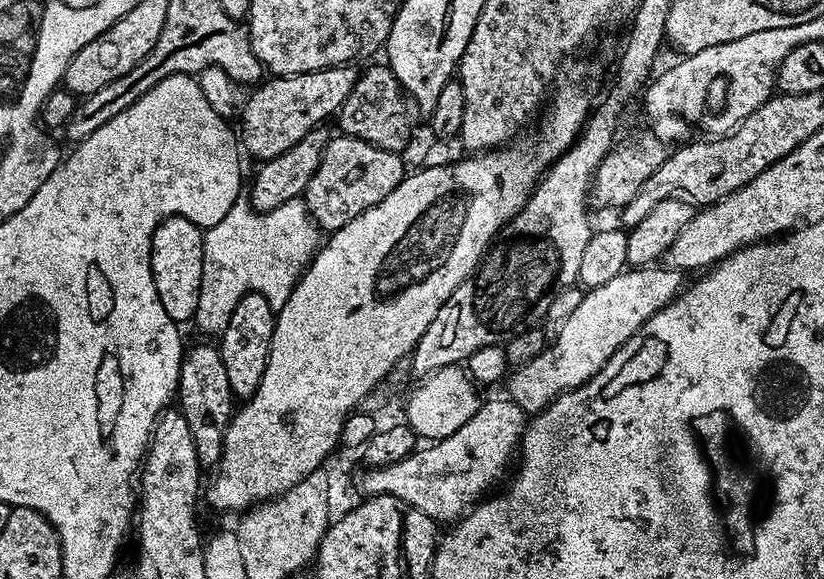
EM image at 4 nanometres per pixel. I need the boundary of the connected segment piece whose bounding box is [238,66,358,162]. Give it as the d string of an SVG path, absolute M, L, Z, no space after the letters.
M341 66L293 76L272 76L268 81L265 79L259 86L251 89L252 97L245 104L243 101L242 111L239 113L238 136L242 141L243 151L248 151L250 155L257 156L257 161L263 162L290 150L290 146L294 146L294 142L302 139L307 132L323 125L323 120L328 115L329 119L340 111L357 75L357 69L352 69L352 66Z

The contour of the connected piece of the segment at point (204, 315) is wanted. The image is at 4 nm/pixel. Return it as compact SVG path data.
M303 199L286 200L272 210L257 212L248 202L237 202L218 223L203 233L201 288L198 294L194 324L204 332L219 334L228 324L230 314L247 292L260 292L273 309L283 306L306 265L318 251L322 232L304 205Z

